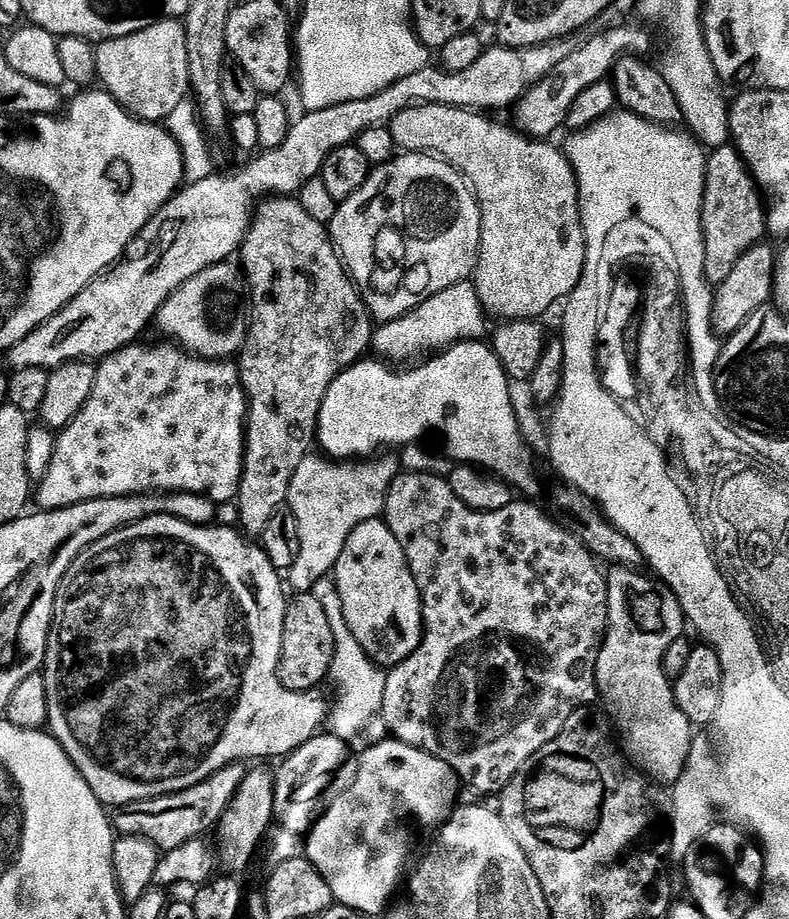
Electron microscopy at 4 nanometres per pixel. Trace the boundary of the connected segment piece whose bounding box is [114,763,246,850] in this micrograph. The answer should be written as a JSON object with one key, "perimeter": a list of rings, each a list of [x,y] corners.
{"perimeter":[[[243,763],[231,764],[210,774],[210,778],[198,782],[198,786],[149,800],[135,800],[133,804],[123,804],[114,812],[115,831],[120,836],[144,836],[161,850],[183,849],[191,840],[211,833],[219,824],[234,794],[238,794],[238,786],[242,786],[245,771]]]}

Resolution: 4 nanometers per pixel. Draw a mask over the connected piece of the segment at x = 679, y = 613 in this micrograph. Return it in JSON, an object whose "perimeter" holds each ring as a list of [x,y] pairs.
{"perimeter":[[[616,566],[611,571],[607,573],[608,633],[604,635],[604,645],[600,648],[596,663],[596,690],[599,699],[604,699],[608,707],[607,715],[618,729],[632,763],[649,780],[661,786],[671,786],[678,782],[678,778],[682,778],[694,743],[694,725],[676,704],[676,689],[664,672],[666,649],[670,642],[685,635],[686,609],[680,605],[680,600],[668,584],[655,575],[647,576],[644,570],[635,567]]]}

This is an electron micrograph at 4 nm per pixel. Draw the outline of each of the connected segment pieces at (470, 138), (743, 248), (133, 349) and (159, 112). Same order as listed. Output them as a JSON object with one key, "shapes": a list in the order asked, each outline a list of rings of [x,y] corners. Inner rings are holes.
{"shapes":[[[[416,104],[412,108],[402,110],[402,114],[395,116],[390,127],[394,134],[394,142],[397,149],[404,152],[427,152],[447,160],[458,171],[463,172],[467,176],[468,183],[476,191],[476,197],[480,203],[480,213],[482,214],[482,230],[480,231],[480,260],[476,264],[474,283],[485,313],[492,318],[497,316],[497,321],[500,322],[535,320],[543,317],[543,312],[550,311],[559,300],[560,303],[567,301],[585,274],[585,267],[588,264],[589,239],[584,234],[584,223],[580,217],[580,181],[567,155],[561,149],[559,152],[552,145],[552,142],[545,142],[540,138],[525,136],[523,132],[517,130],[511,123],[508,123],[509,125],[499,124],[498,121],[491,120],[488,116],[491,115],[481,114],[479,111],[467,108],[455,108],[449,104]]],[[[735,146],[729,147],[727,149],[727,152],[725,152],[724,148],[713,148],[713,149],[711,149],[710,155],[707,157],[706,163],[707,163],[708,169],[706,170],[706,174],[704,175],[704,205],[702,206],[702,210],[700,211],[700,217],[702,218],[702,230],[704,231],[704,249],[706,250],[706,262],[704,263],[704,273],[706,274],[706,278],[708,279],[709,284],[711,284],[713,286],[718,286],[722,282],[726,282],[726,278],[730,274],[730,270],[734,270],[735,264],[738,263],[738,258],[742,258],[742,254],[746,254],[747,252],[749,252],[749,250],[751,250],[752,247],[754,245],[756,245],[756,243],[763,241],[766,236],[766,204],[765,204],[765,201],[762,199],[762,193],[761,193],[760,189],[756,187],[756,179],[754,179],[752,177],[752,170],[751,170],[751,168],[748,167],[748,164],[747,164],[747,162],[745,162],[739,149],[737,149]],[[727,152],[728,152],[729,158],[732,159],[732,161],[730,161],[729,164],[726,165],[724,168],[724,154],[726,154]]],[[[137,342],[134,344],[129,344],[127,348],[118,350],[114,354],[104,357],[103,360],[99,361],[98,367],[96,369],[96,381],[94,382],[94,390],[90,394],[90,398],[86,402],[86,406],[82,406],[82,410],[78,410],[76,417],[69,422],[67,426],[59,429],[56,438],[56,449],[54,450],[54,458],[50,462],[50,470],[47,475],[43,477],[38,482],[37,490],[34,492],[34,500],[36,500],[41,509],[46,512],[53,512],[59,508],[69,508],[75,504],[81,504],[87,500],[93,500],[94,498],[110,498],[111,496],[139,496],[141,494],[167,494],[170,492],[189,492],[190,494],[198,494],[199,496],[208,496],[211,500],[215,500],[217,505],[224,506],[224,503],[235,501],[236,497],[240,494],[240,479],[242,478],[242,470],[244,469],[244,429],[248,423],[248,399],[244,393],[244,387],[240,381],[240,370],[235,363],[229,362],[228,360],[206,360],[203,356],[195,355],[191,352],[185,352],[183,348],[177,346],[172,342],[160,342],[157,348],[147,348],[144,342]]],[[[160,20],[158,23],[146,26],[129,36],[99,41],[96,44],[96,74],[103,91],[110,93],[130,115],[136,116],[140,120],[146,120],[149,124],[160,124],[161,122],[168,121],[170,114],[174,114],[174,110],[178,110],[178,106],[182,106],[182,102],[189,99],[190,96],[190,89],[188,87],[188,59],[186,58],[186,30],[183,23],[180,20]]]]}

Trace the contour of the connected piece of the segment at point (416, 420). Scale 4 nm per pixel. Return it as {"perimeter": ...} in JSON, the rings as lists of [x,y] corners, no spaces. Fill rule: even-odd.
{"perimeter":[[[465,340],[452,344],[435,354],[429,355],[415,366],[399,367],[380,358],[361,358],[340,372],[338,378],[326,390],[320,416],[316,419],[316,438],[323,455],[337,462],[352,462],[357,458],[372,458],[379,448],[396,450],[406,444],[423,441],[424,435],[433,428],[448,439],[447,455],[461,464],[479,466],[512,485],[521,497],[536,498],[540,492],[540,480],[536,477],[536,460],[524,445],[520,433],[520,420],[512,405],[512,388],[500,360],[487,343]]]}

